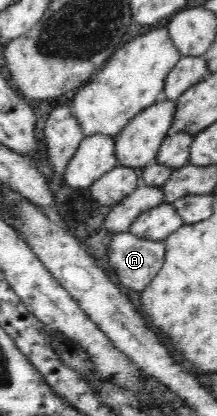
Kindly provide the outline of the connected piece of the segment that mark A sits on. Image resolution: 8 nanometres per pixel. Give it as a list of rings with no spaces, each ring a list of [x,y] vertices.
[[[129,230],[112,236],[107,259],[122,290],[142,292],[162,268],[165,241],[137,238]]]

